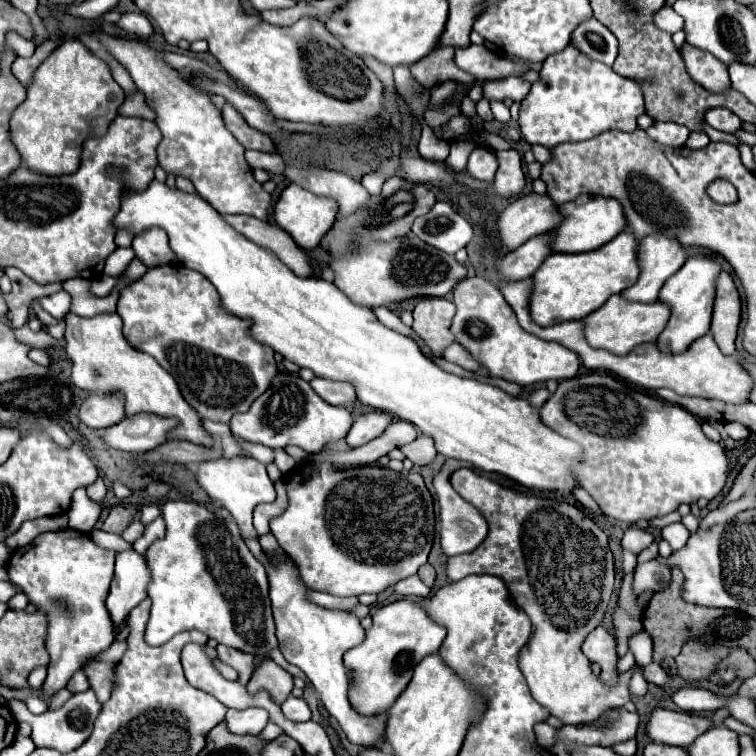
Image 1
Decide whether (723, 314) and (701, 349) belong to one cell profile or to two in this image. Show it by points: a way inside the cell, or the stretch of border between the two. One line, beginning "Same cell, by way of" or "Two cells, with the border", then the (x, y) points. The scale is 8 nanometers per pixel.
Two cells, with the border (709, 333), (711, 333), (713, 339), (716, 341), (716, 344), (718, 345), (718, 348), (720, 348), (720, 350), (725, 355), (736, 355)

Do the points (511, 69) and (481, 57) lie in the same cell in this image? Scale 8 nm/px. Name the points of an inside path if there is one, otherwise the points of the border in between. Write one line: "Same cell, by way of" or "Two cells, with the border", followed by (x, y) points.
Same cell, by way of (496, 64)

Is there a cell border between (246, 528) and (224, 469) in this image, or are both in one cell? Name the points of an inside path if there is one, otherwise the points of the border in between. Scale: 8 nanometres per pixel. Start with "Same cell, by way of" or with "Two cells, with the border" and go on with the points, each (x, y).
Same cell, by way of (239, 499)

